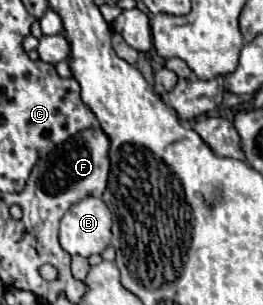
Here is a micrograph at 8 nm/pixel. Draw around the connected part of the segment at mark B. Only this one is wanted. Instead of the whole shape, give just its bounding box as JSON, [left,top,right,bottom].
[60,197,112,257]

